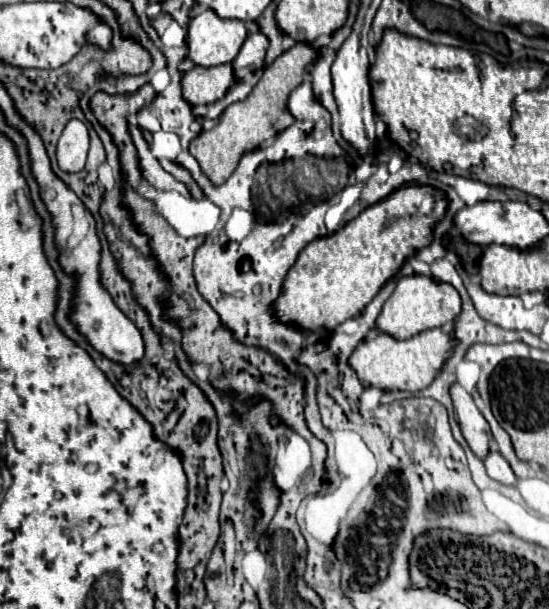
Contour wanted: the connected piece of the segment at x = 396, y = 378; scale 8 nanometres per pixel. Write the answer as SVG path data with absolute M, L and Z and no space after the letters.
M442 328L424 330L406 340L398 340L386 332L372 330L368 334L368 338L350 356L350 366L356 370L358 378L366 386L376 386L376 388L384 388L384 390L418 392L432 384L432 380L438 376L438 372L442 370L448 356L454 352L456 344L458 344L458 340L454 336L442 332Z

